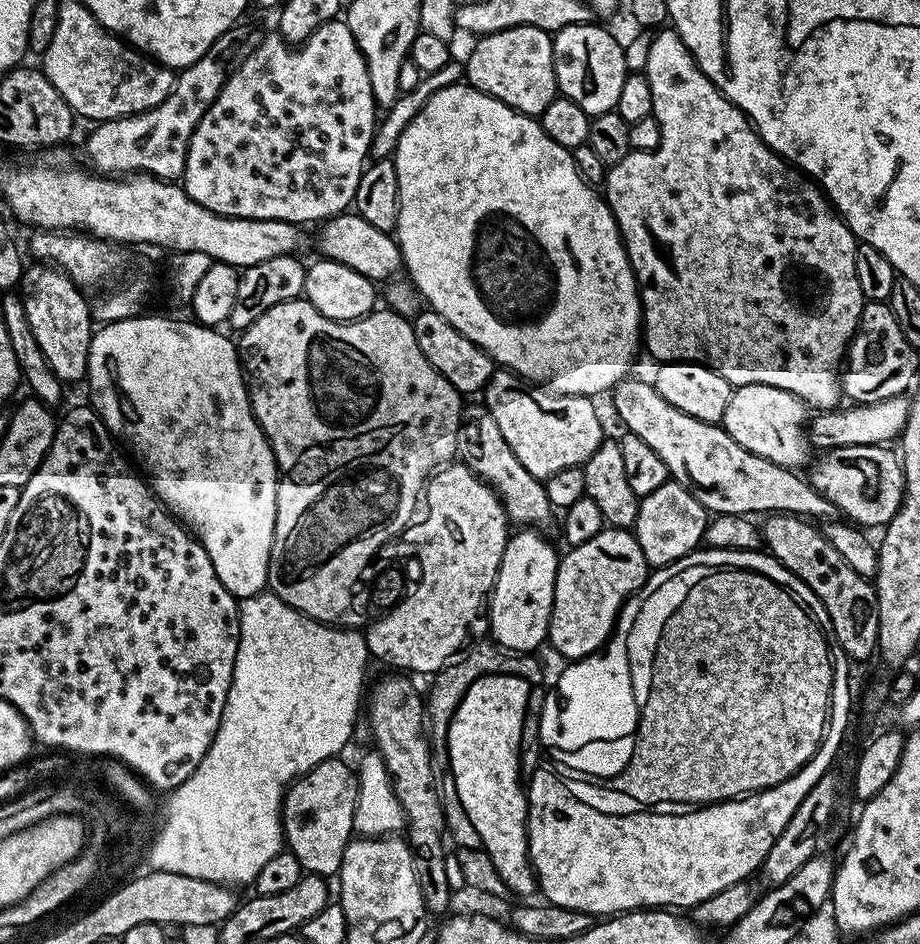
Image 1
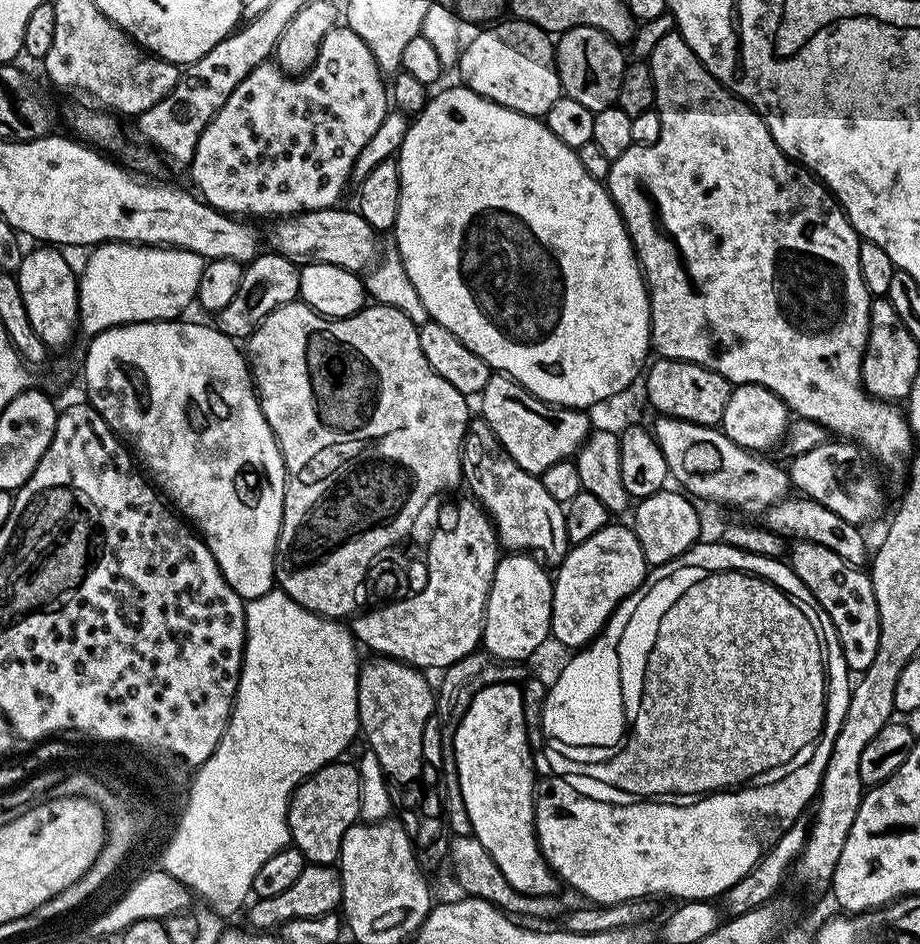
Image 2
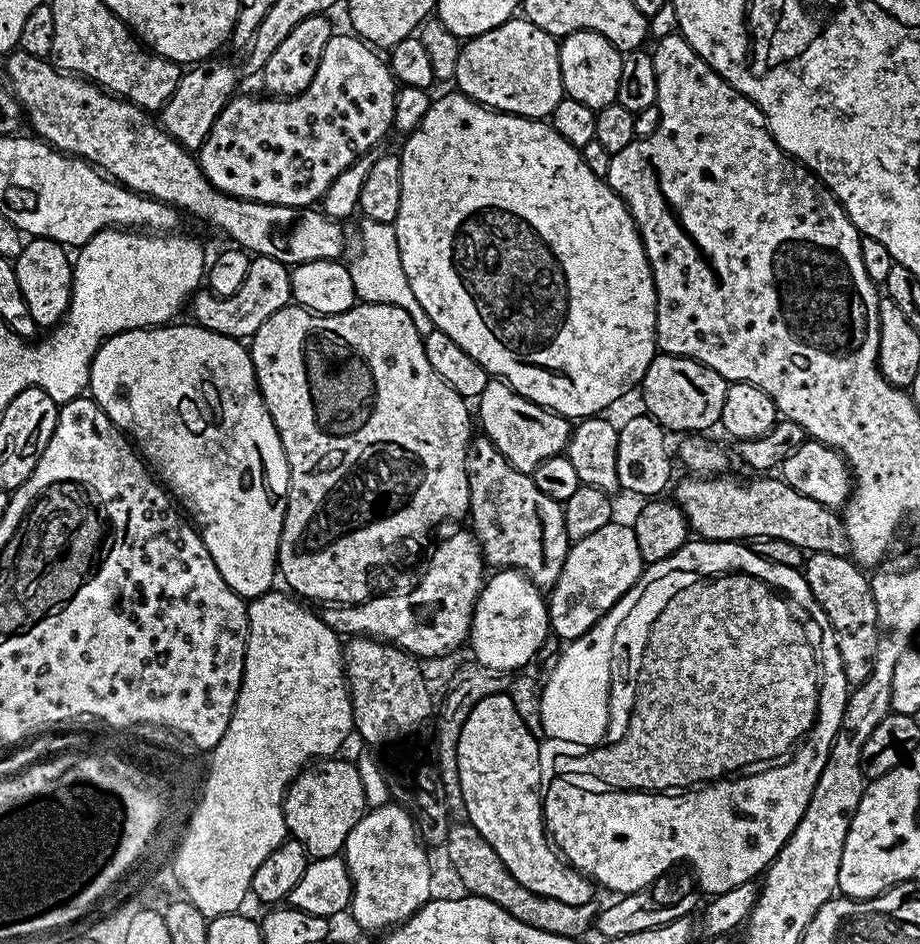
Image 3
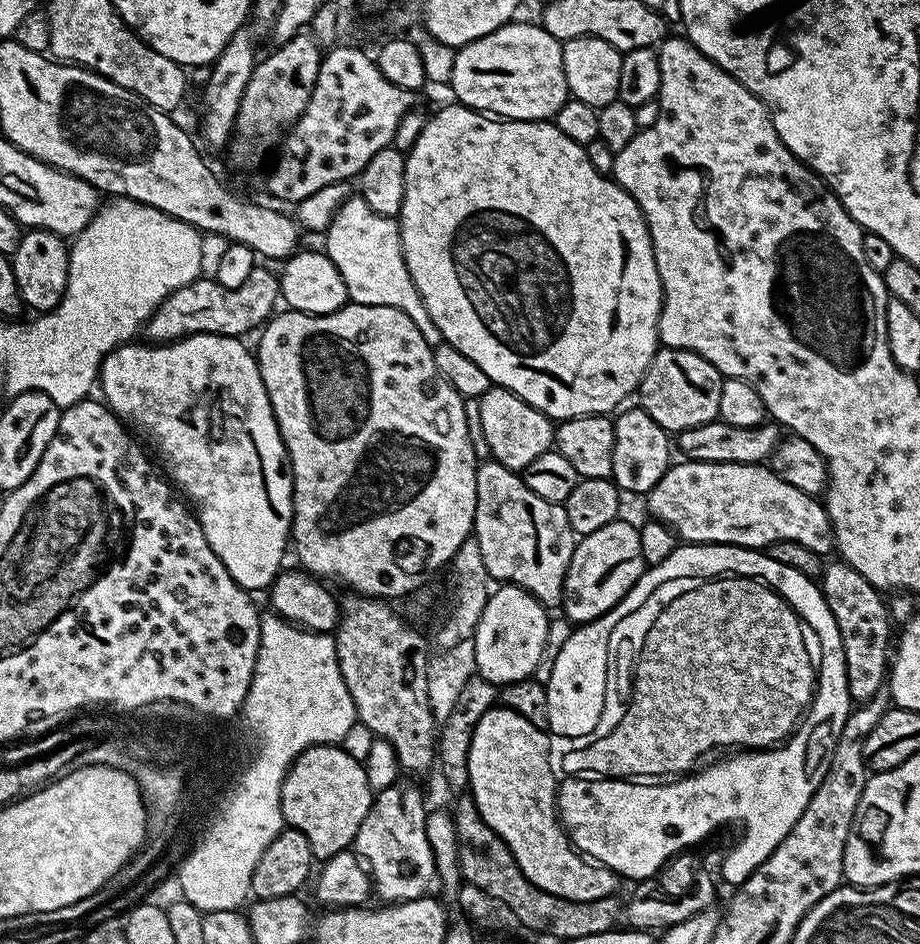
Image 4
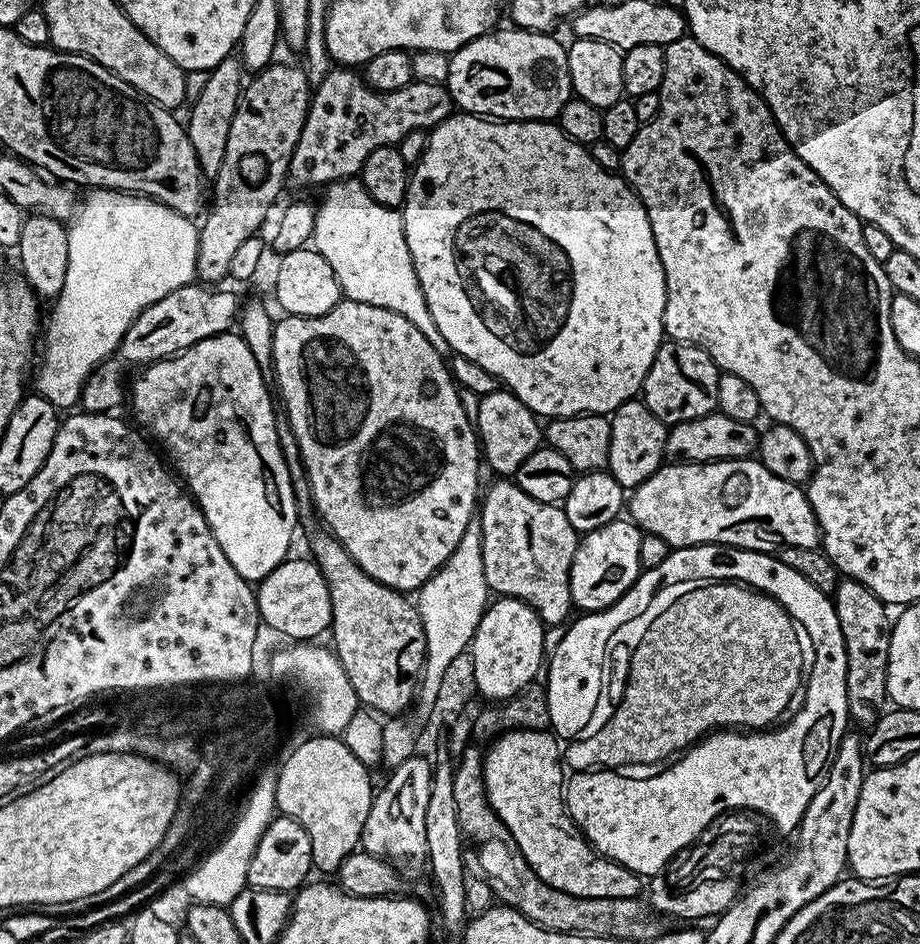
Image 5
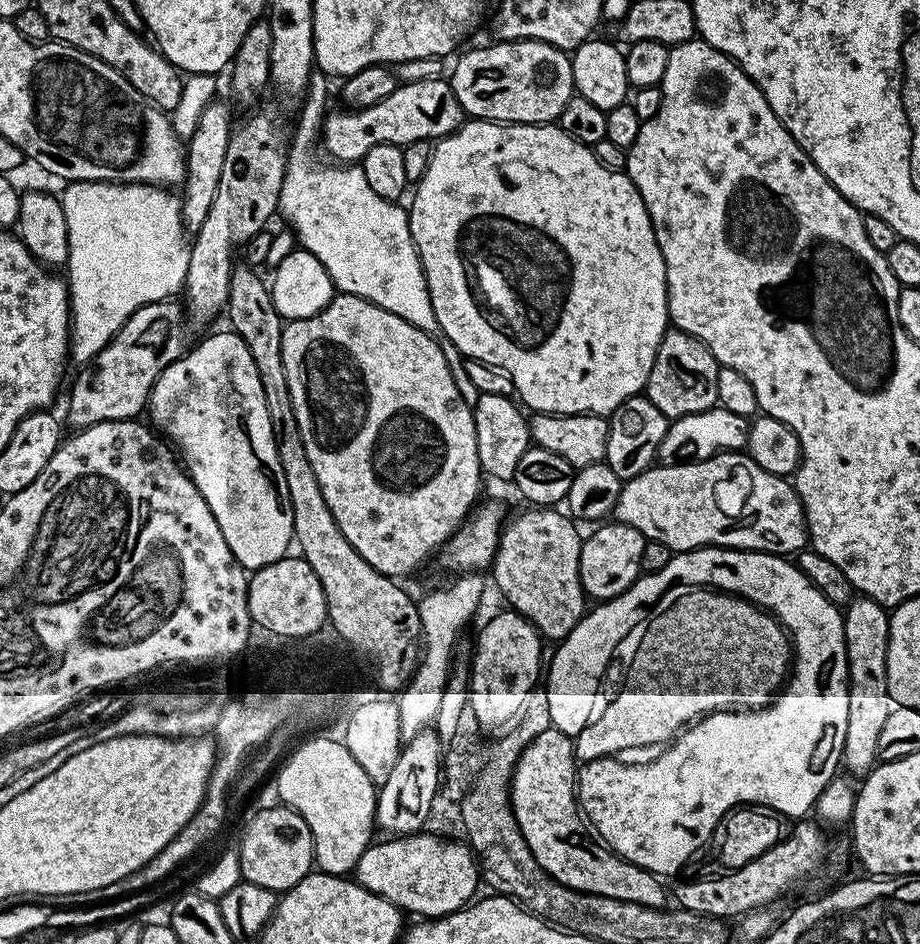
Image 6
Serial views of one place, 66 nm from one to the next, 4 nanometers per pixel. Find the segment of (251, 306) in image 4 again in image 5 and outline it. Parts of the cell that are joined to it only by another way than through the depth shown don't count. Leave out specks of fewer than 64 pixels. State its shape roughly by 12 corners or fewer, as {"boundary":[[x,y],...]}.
{"boundary":[[193,282],[134,318],[124,364],[166,360],[237,323],[232,292]]}

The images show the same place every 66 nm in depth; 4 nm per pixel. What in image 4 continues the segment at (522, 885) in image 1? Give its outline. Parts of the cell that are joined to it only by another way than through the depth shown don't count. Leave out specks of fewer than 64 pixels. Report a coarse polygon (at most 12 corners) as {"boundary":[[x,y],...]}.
{"boundary":[[513,708],[474,726],[467,791],[528,881],[567,900],[621,877],[573,848],[550,736]]}

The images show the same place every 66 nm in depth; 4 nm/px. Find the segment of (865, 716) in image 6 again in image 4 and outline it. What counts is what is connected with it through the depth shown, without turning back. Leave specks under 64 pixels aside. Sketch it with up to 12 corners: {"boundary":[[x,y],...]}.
{"boundary":[[850,565],[818,583],[842,634],[848,693],[885,687],[894,624]]}

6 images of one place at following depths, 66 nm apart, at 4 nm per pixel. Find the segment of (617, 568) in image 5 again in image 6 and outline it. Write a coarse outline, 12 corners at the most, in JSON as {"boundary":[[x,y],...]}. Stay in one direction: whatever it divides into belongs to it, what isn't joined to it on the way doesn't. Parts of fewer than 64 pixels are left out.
{"boundary":[[604,522],[583,537],[585,597],[612,600],[641,575],[646,543],[634,526]]}

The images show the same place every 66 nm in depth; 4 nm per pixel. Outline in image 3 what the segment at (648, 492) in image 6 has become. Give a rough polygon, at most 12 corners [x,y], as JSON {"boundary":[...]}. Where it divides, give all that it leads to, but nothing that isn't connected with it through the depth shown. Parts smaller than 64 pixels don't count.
{"boundary":[[687,477],[674,503],[706,540],[778,538],[848,556],[841,513],[779,478]]}

